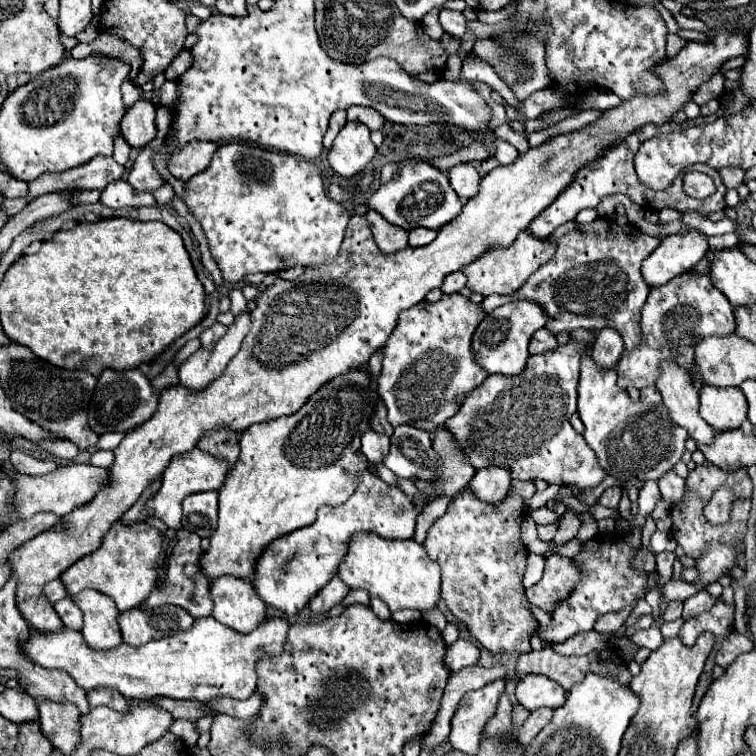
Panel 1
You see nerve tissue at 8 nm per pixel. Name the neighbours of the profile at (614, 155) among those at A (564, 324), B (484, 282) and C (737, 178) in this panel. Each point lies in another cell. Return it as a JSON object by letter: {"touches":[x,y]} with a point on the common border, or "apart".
{"A":{"touches":[560,225]},"B":{"touches":[537,235]},"C":{"touches":[721,179]}}

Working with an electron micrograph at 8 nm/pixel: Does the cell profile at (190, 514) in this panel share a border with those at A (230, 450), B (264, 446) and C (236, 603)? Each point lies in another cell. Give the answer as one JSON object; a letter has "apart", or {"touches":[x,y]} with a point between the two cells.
{"A":"apart","B":{"touches":[217,514]},"C":"apart"}

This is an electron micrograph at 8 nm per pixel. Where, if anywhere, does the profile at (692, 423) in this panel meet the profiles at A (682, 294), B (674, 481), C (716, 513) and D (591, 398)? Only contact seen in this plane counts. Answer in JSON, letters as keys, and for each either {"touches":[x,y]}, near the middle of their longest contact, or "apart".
{"A":{"touches":[678,366]},"B":"apart","C":"apart","D":{"touches":[673,420]}}

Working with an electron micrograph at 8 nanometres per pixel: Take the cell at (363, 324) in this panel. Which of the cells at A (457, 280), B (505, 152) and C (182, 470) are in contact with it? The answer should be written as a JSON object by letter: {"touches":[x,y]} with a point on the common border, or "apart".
{"A":{"touches":[448,274]},"B":{"touches":[509,164]},"C":{"touches":[175,456]}}

